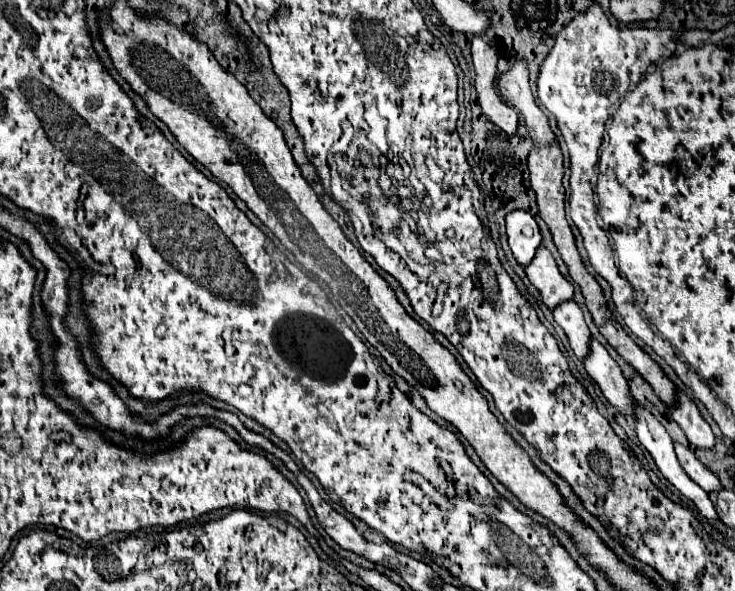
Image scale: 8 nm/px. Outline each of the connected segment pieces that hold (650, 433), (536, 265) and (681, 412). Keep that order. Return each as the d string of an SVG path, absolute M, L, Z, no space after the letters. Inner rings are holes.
M640 406L636 410L634 420L636 420L638 440L652 454L652 458L654 458L658 470L662 472L662 476L670 484L674 484L686 498L690 498L698 506L700 514L706 520L718 520L718 514L716 514L714 504L710 502L708 494L700 486L696 486L686 476L682 466L678 464L678 458L676 458L676 452L674 452L674 442L668 436L668 432L664 430L664 426L644 406Z
M540 246L536 258L532 260L532 264L528 264L524 268L528 280L538 288L542 302L554 310L558 308L562 302L572 300L574 296L574 286L560 274L552 254Z
M678 390L678 404L670 410L670 416L678 422L678 426L684 430L686 438L692 446L712 450L716 444L712 428L706 424L706 420L700 416L698 406L682 392Z

